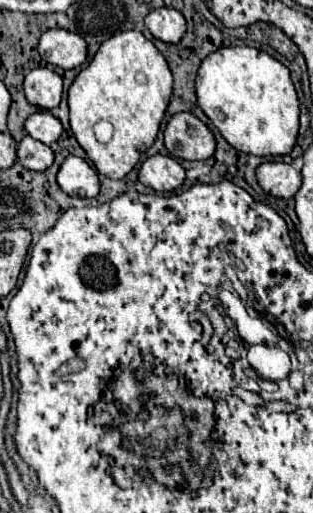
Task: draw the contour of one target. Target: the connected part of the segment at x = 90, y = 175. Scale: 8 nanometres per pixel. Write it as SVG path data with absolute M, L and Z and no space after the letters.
M68 155L56 175L58 187L70 197L96 197L100 191L98 173L80 157Z

